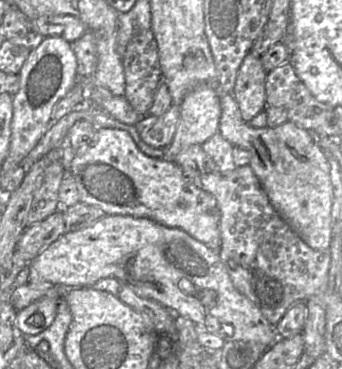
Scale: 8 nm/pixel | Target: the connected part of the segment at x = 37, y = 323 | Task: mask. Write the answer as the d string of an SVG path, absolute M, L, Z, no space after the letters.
M45 296L17 311L16 324L22 334L34 336L50 327L56 317L59 300L59 297Z

